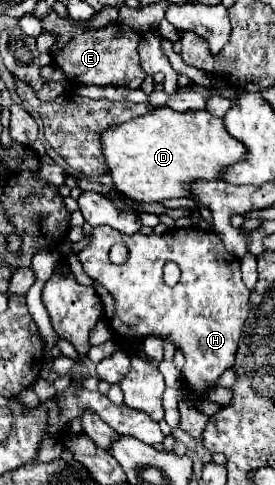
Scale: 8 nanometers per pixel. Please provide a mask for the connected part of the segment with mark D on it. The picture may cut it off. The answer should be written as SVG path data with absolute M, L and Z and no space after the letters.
M170 106L110 126L100 136L108 174L118 192L138 202L162 202L166 198L186 198L186 184L192 180L220 180L226 166L244 158L246 148L232 138L222 118L198 112L176 112Z

